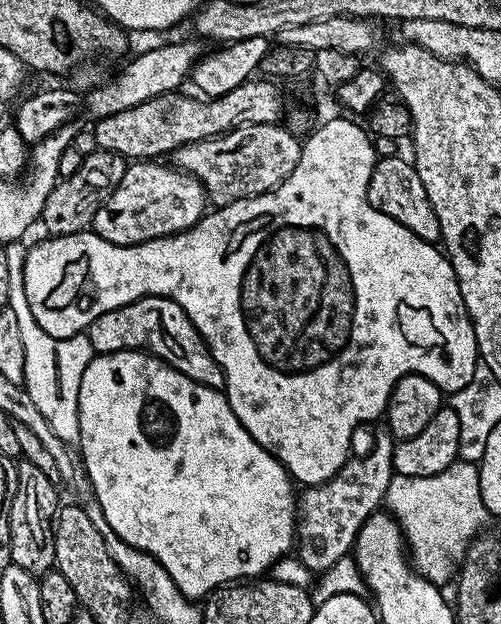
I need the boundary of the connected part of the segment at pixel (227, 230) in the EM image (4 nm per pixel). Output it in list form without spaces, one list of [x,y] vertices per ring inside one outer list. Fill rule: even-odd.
[[[344,119],[348,120],[328,120],[320,129],[307,133],[300,146],[298,166],[294,166],[290,178],[286,178],[278,187],[271,188],[261,196],[247,196],[244,200],[217,207],[212,210],[216,212],[209,211],[184,232],[148,240],[145,244],[111,244],[97,232],[85,230],[69,236],[48,236],[41,244],[29,247],[24,253],[24,289],[26,302],[30,302],[30,310],[34,314],[34,322],[38,322],[38,326],[42,326],[46,334],[65,340],[81,335],[88,329],[90,322],[94,322],[98,314],[106,314],[106,310],[126,306],[143,296],[169,296],[171,300],[178,302],[178,306],[182,306],[182,310],[186,310],[190,322],[194,322],[194,326],[208,343],[212,357],[218,362],[218,366],[222,366],[228,404],[234,410],[238,422],[242,422],[245,430],[284,465],[284,469],[297,485],[326,483],[348,460],[348,447],[352,444],[356,427],[374,419],[379,412],[381,415],[387,409],[392,387],[403,376],[409,376],[412,372],[425,376],[440,387],[441,393],[453,394],[471,382],[478,363],[476,335],[452,263],[436,244],[427,244],[409,228],[370,206],[368,183],[378,159],[373,148],[373,137],[352,121],[355,119]]]

